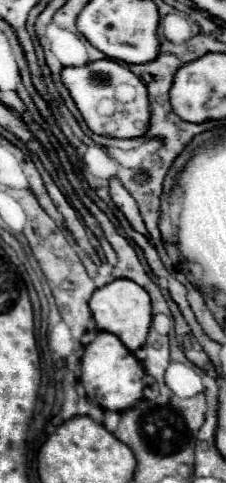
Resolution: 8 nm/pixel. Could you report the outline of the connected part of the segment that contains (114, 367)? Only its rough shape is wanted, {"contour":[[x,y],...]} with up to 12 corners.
{"contour":[[110,332],[84,348],[88,400],[122,412],[142,398],[144,368]]}

